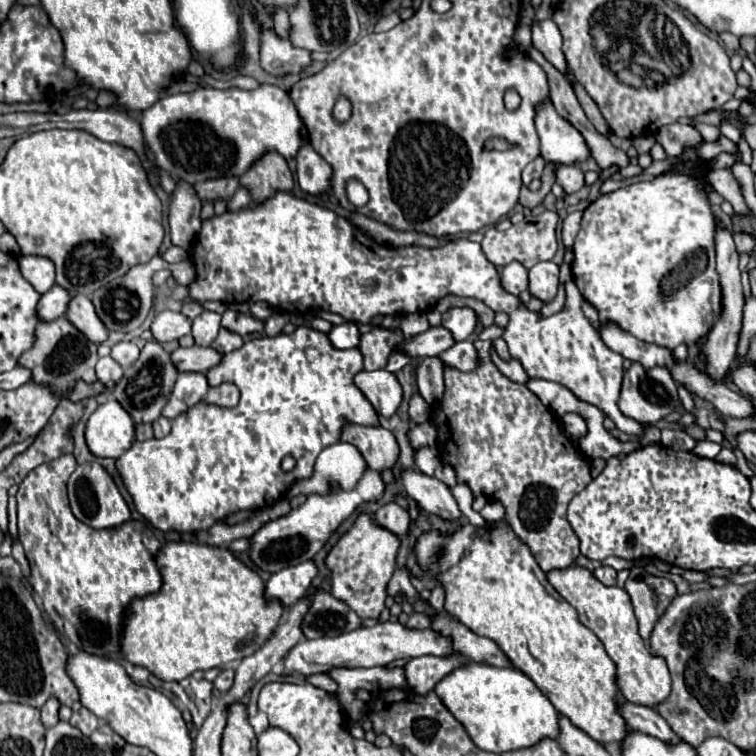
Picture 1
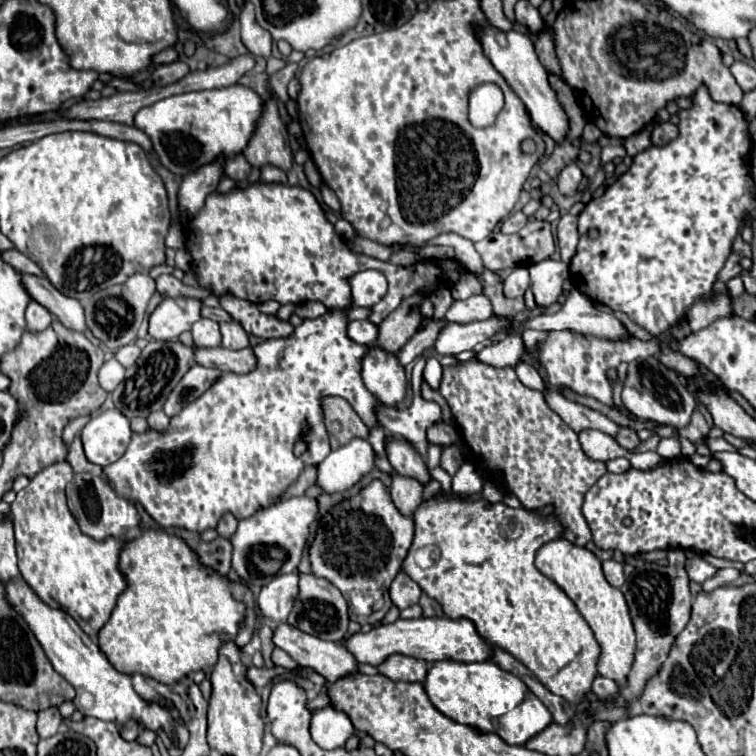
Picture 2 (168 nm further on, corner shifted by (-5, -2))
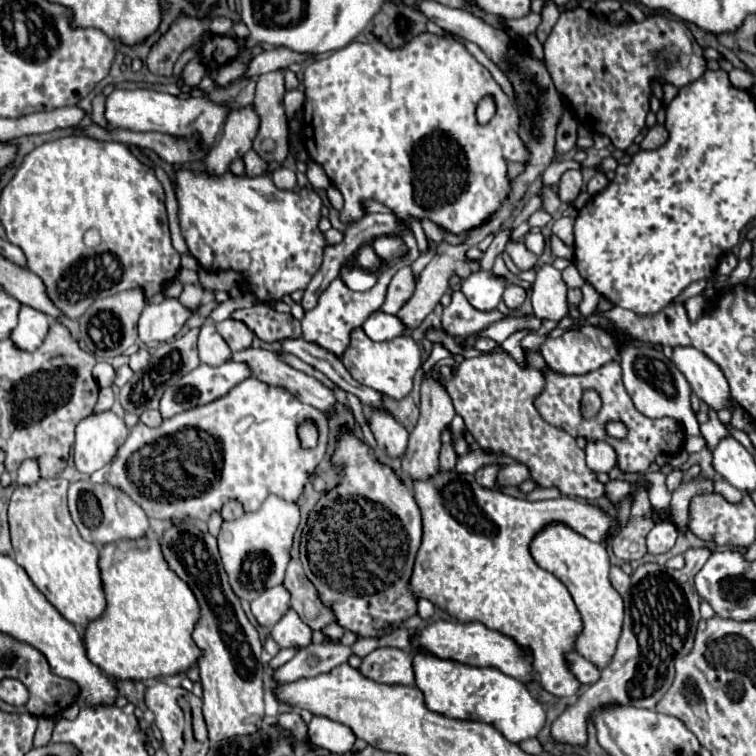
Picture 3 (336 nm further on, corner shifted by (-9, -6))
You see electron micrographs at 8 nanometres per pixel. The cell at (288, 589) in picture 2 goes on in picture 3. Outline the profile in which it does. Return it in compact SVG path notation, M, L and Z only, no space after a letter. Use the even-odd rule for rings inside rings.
M282 585L266 589L260 597L252 601L252 613L264 627L274 627L280 617L290 609L290 593Z

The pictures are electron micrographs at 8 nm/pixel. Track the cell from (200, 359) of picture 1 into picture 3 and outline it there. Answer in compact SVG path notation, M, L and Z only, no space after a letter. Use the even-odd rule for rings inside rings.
M248 347L248 349L244 349L244 351L234 353L234 355L232 355L232 361L246 363L246 365L250 367L252 377L256 377L256 379L260 379L260 381L264 381L264 383L268 383L268 385L272 385L272 387L276 385L276 387L284 387L284 389L288 389L288 391L290 391L292 395L296 395L302 403L312 405L312 407L324 411L326 415L332 415L332 413L334 413L334 407L336 407L336 395L334 395L334 391L330 391L328 387L324 387L324 385L322 385L320 381L316 381L314 377L308 377L306 373L292 369L290 365L286 365L284 361L280 361L276 353L266 351L266 349L254 349L254 347Z

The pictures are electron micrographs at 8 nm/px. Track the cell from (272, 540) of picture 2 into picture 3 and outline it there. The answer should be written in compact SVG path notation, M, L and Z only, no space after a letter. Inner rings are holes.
M270 495L256 513L244 513L236 521L222 523L218 547L230 585L240 599L252 601L264 589L282 585L298 525L300 525L300 507L276 495Z

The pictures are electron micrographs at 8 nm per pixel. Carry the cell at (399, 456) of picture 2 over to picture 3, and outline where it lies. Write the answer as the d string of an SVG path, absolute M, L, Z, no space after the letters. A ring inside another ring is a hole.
M372 409L370 429L376 437L378 449L382 449L388 457L402 457L406 453L408 431L388 411Z

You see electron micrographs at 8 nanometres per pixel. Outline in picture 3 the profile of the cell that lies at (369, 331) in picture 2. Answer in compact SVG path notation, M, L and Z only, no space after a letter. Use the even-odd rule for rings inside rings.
M376 311L372 313L364 325L362 325L364 333L372 339L372 341L388 341L388 339L394 339L398 335L404 333L404 325L398 317L394 315L386 315L382 311Z

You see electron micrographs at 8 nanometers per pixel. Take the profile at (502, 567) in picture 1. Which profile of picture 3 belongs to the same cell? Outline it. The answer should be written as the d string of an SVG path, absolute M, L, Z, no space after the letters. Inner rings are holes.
M440 471L428 481L414 483L414 499L422 513L424 537L410 589L460 623L478 621L514 639L522 649L532 651L532 669L548 691L554 693L556 685L552 683L558 683L558 697L576 695L580 681L572 677L564 657L576 647L582 617L566 585L534 563L530 543L546 525L558 521L600 543L614 521L602 509L570 497L550 501L516 499L484 489L474 481L474 475L458 475L456 471Z

